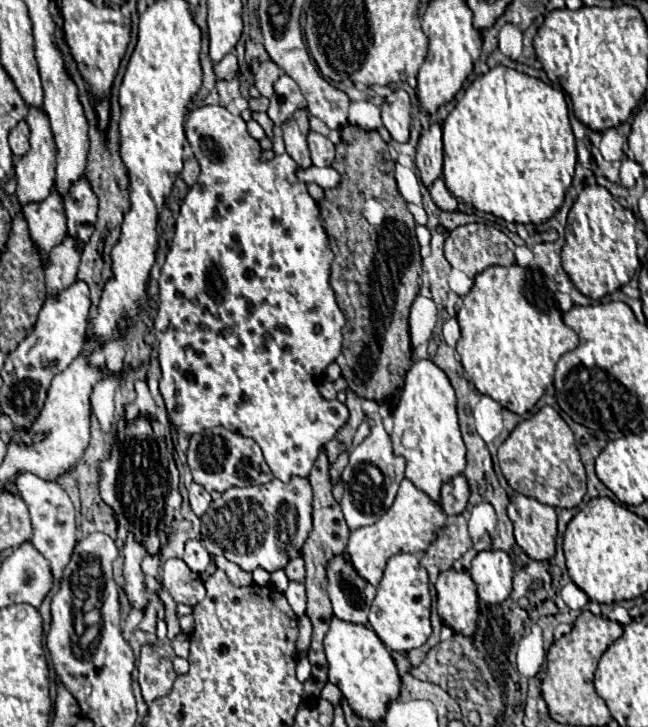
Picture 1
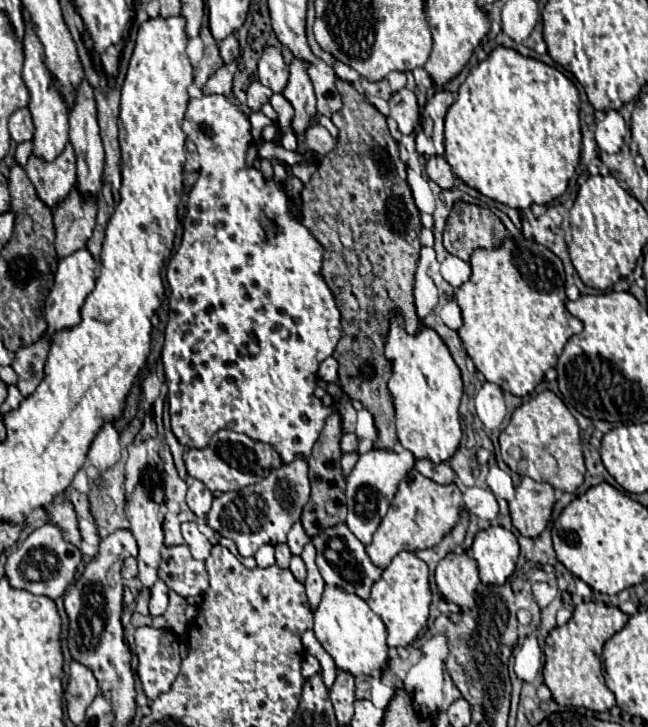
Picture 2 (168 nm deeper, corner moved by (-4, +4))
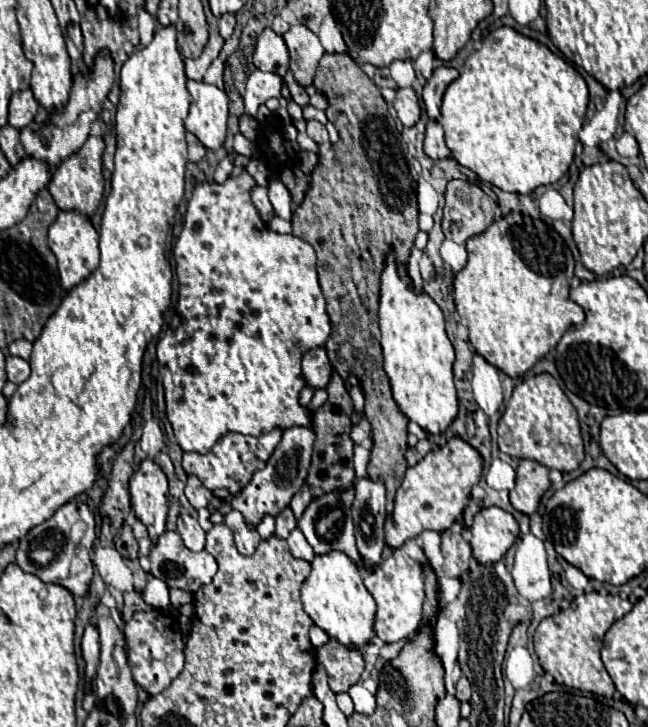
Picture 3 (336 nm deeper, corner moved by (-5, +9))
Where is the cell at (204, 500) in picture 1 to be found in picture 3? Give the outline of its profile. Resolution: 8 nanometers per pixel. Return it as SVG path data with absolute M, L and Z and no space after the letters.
M188 475L184 493L186 493L186 497L194 509L204 509L208 505L208 501L212 499L212 491L206 489L196 475Z

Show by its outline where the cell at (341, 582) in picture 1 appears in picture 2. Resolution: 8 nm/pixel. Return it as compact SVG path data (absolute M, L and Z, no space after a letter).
M347 524L327 528L325 532L319 532L311 542L317 548L317 566L319 566L319 572L325 580L325 584L337 586L345 592L353 592L361 600L369 600L371 586L381 578L381 568L377 568L369 560L365 546L353 536L353 532L347 528Z

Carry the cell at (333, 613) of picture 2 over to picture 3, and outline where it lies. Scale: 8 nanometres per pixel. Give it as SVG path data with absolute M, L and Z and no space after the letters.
M328 551L324 555L314 555L310 575L300 589L300 597L304 611L312 617L312 621L328 635L334 635L334 639L362 647L374 637L374 599L364 587L356 563L346 553Z

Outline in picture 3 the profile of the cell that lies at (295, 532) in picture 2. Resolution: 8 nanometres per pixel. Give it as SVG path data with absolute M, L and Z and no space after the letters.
M304 483L304 485L300 487L300 491L298 491L298 493L292 497L292 501L290 501L290 507L292 507L296 519L300 519L302 511L308 507L310 499L312 499L312 497L310 497L310 487L308 487L308 483Z

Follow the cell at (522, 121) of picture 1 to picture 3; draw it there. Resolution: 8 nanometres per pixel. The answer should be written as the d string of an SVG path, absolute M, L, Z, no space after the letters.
M502 25L482 39L480 51L474 51L466 59L460 77L446 87L440 105L440 123L446 131L446 145L460 165L472 169L480 179L490 181L502 191L526 195L540 185L556 183L568 171L586 107L588 85L568 61L554 55L536 39Z

